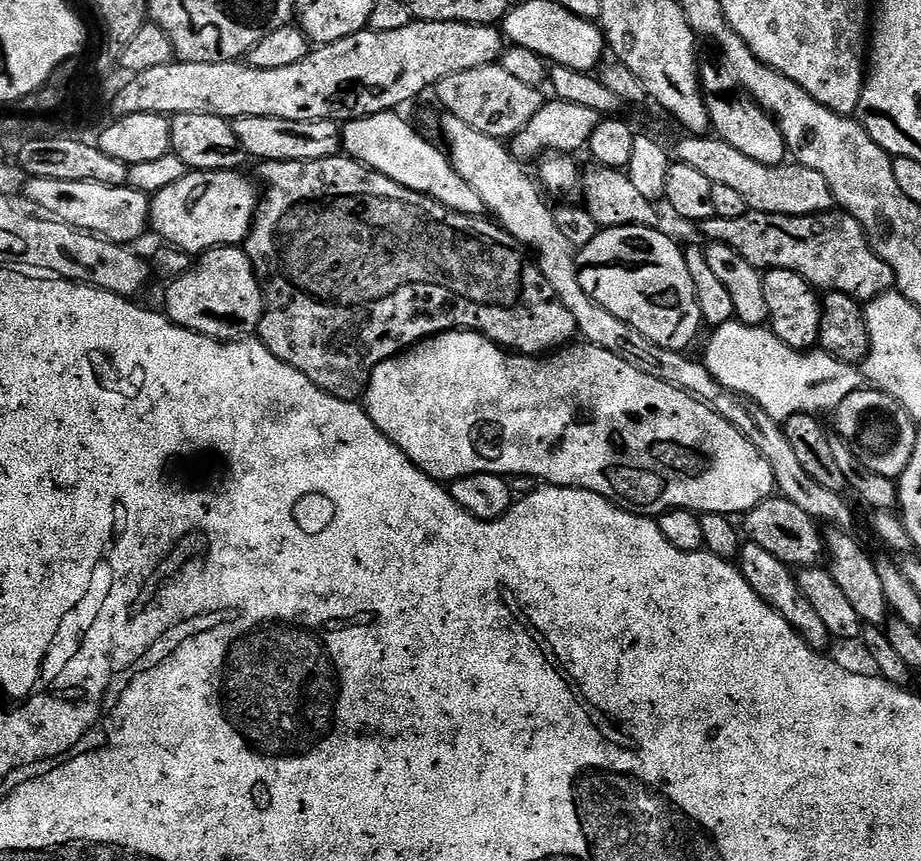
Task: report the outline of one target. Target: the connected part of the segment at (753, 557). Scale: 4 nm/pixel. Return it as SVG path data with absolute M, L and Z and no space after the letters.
M751 542L745 543L741 547L738 567L746 578L746 582L750 582L750 586L758 594L758 598L762 598L773 610L782 614L782 618L786 618L786 622L790 622L792 629L809 646L817 650L827 649L826 646L830 643L830 637L826 625L822 623L822 618L818 618L814 606L810 606L810 602L806 602L806 594L802 594L800 581L793 569L782 562L778 562L778 558L774 558L774 554L770 554L770 550L762 550L762 546Z

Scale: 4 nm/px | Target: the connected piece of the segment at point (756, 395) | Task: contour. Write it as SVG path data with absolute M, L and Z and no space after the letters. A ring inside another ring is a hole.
M735 318L713 332L702 355L703 364L723 388L758 402L770 418L783 422L803 412L831 413L848 396L849 365L829 352L791 348L773 334L771 327L755 328Z

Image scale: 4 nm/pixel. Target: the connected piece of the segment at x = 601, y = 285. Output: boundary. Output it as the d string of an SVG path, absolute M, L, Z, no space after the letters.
M630 224L616 227L601 227L592 242L575 253L578 282L582 290L598 306L610 310L614 318L622 318L638 334L650 338L658 346L666 346L675 352L684 352L687 344L702 329L700 307L694 290L694 278L686 270L684 248L676 245L659 227L647 228L644 225Z

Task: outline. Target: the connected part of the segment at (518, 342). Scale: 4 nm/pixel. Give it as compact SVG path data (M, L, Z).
M347 154L302 162L266 160L259 165L259 168L262 195L256 205L256 216L252 220L248 239L242 245L244 253L250 258L256 280L264 291L264 313L260 319L258 339L268 347L270 354L274 354L274 358L306 374L306 378L310 378L310 382L314 382L314 386L318 386L326 394L339 400L359 401L367 389L372 371L377 366L392 356L400 355L404 349L411 348L413 344L419 344L421 340L437 336L440 332L453 330L480 332L501 348L511 350L521 356L551 353L553 350L565 347L577 335L574 314L570 314L570 310L562 306L550 282L544 280L539 267L529 257L528 261L523 256L525 253L522 251L522 245L505 228L500 227L491 219L484 220L483 215L467 216L461 212L449 212L436 200L431 200L429 196L423 196L420 192L394 182L388 176L365 168L363 164L353 160Z

